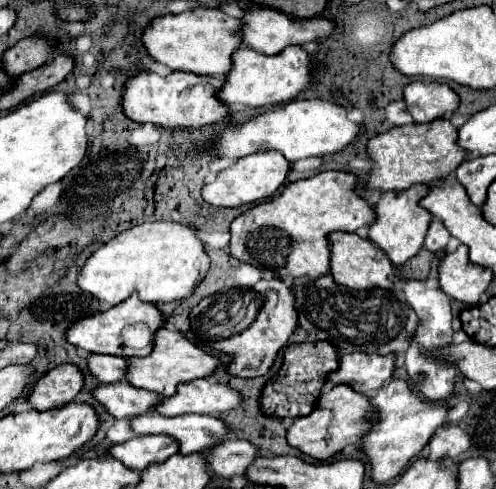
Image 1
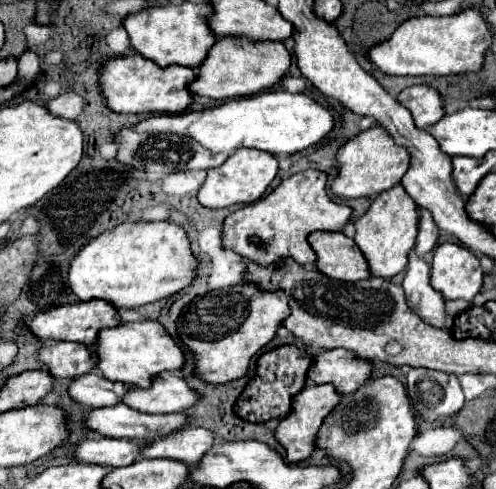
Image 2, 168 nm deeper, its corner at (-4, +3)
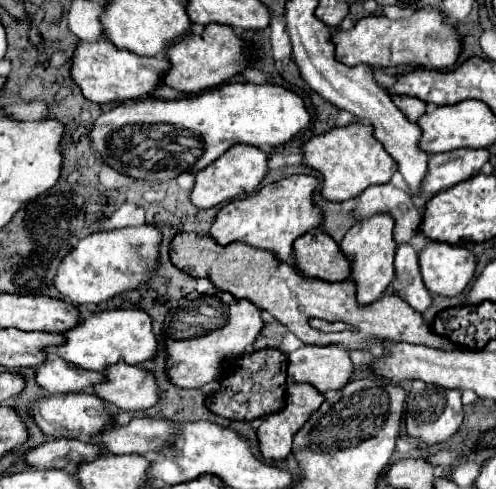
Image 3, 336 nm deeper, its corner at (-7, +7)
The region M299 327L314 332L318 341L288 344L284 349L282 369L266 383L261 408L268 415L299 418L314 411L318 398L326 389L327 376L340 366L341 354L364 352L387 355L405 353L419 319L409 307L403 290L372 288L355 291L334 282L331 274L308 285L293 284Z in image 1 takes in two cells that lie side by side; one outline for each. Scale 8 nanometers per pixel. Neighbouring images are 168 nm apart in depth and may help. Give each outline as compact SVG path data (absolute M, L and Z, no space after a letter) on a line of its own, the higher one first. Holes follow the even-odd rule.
M331 274L323 275L308 285L292 283L292 286L299 312L299 327L307 332L313 331L318 340L333 343L340 354L405 353L419 324L403 290L372 288L355 291L334 282Z
M318 340L288 344L284 349L282 369L266 383L261 408L268 415L299 418L314 411L318 398L326 389L327 376L340 366L340 352L333 343Z

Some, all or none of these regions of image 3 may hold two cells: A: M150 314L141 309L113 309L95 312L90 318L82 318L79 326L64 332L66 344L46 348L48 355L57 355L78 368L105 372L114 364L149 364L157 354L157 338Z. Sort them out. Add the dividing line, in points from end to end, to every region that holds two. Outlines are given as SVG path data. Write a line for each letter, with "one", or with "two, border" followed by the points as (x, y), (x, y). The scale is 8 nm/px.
A: one

